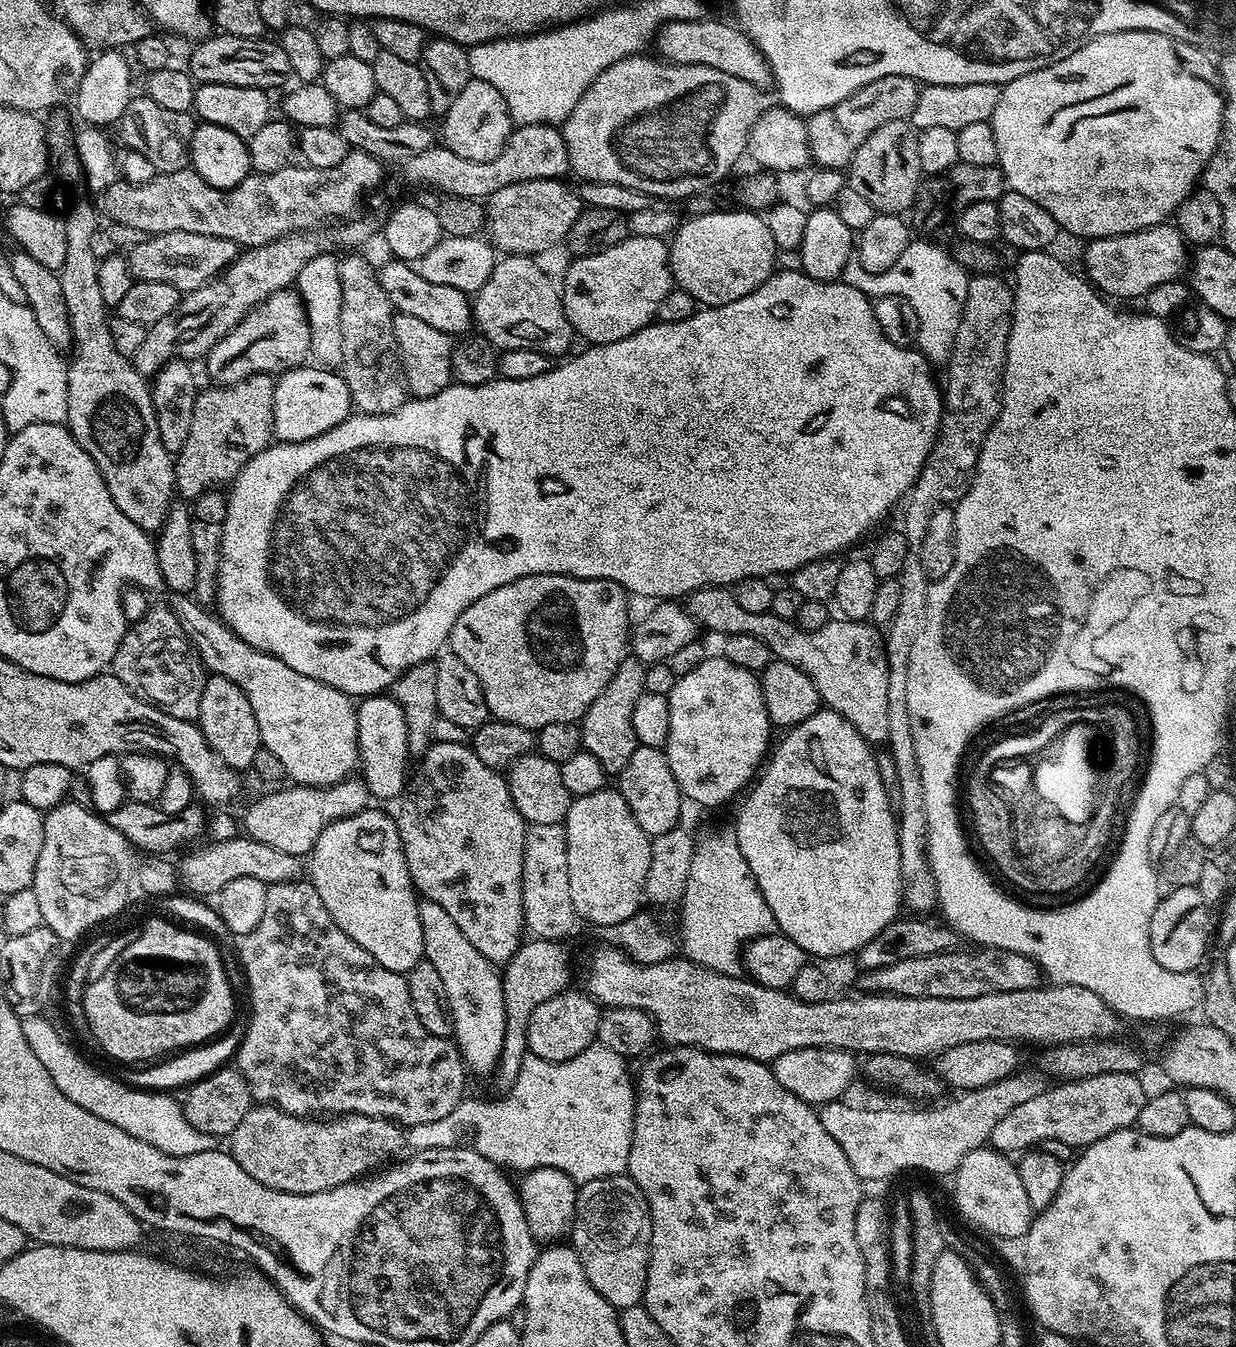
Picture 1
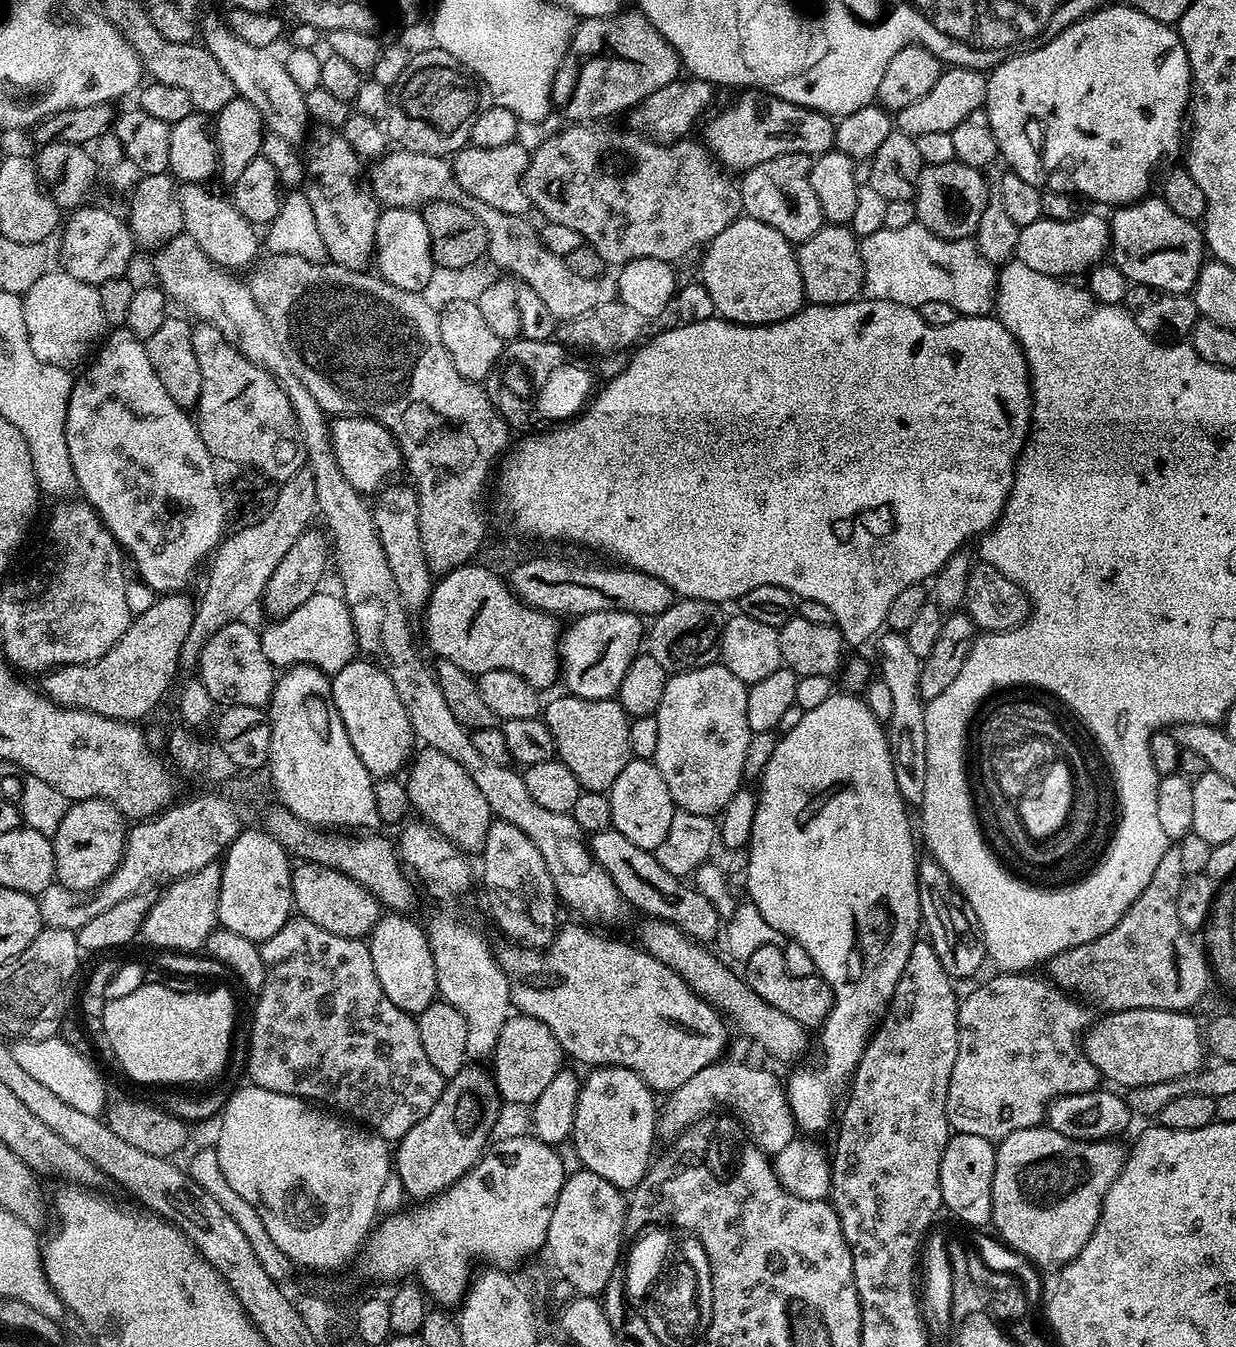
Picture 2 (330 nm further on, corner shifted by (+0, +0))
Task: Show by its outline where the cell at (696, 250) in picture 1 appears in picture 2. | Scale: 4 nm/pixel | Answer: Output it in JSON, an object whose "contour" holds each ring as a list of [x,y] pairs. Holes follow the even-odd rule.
{"contour":[[[741,215],[709,243],[702,252],[704,261],[700,264],[699,279],[710,290],[710,298],[714,298],[717,313],[723,319],[734,324],[778,324],[790,318],[805,307],[802,274],[798,274],[796,248],[774,226],[766,226],[766,222],[758,222],[754,218]]]}

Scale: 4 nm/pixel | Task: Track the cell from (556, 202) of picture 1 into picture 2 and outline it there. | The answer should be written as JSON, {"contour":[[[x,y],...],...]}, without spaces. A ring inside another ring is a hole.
{"contour":[[[572,122],[567,125],[569,128],[564,128],[561,132],[546,137],[537,146],[536,152],[534,148],[524,175],[524,187],[528,190],[531,207],[537,208],[544,215],[545,221],[570,226],[570,230],[578,230],[581,241],[586,242],[587,247],[594,249],[598,254],[602,254],[605,265],[623,266],[638,258],[658,258],[659,260],[677,262],[676,260],[682,259],[691,248],[703,249],[712,240],[718,238],[732,222],[740,219],[742,215],[740,185],[721,165],[716,163],[716,157],[708,151],[701,141],[699,144],[698,141],[692,140],[693,138],[683,138],[677,140],[675,144],[658,144],[655,140],[648,139],[647,136],[643,136],[641,132],[635,131],[631,127],[615,128],[612,124],[615,123]]]}

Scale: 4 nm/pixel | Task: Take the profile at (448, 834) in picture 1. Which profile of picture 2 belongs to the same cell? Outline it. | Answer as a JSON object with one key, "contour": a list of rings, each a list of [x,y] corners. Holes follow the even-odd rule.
{"contour":[[[427,746],[421,747],[411,757],[407,772],[408,803],[424,815],[421,816],[423,823],[432,825],[461,852],[479,853],[486,842],[487,831],[490,830],[494,817],[490,806],[486,806],[482,790],[474,786],[474,778],[470,778],[470,774],[466,774],[466,770],[462,770],[462,766],[454,762],[454,758],[446,758],[442,750]]]}

